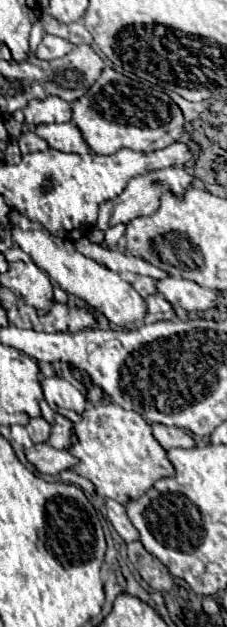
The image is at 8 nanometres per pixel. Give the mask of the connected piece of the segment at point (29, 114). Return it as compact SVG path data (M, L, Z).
M47 97L45 101L31 101L25 109L25 123L41 125L41 123L65 123L71 121L71 103L61 97Z

